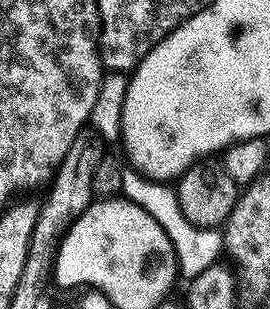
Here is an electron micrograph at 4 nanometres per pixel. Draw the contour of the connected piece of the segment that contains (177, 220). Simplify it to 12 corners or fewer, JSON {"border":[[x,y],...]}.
{"border":[[138,171],[122,178],[127,198],[171,240],[181,276],[219,260],[224,237],[184,215],[177,192]]}

